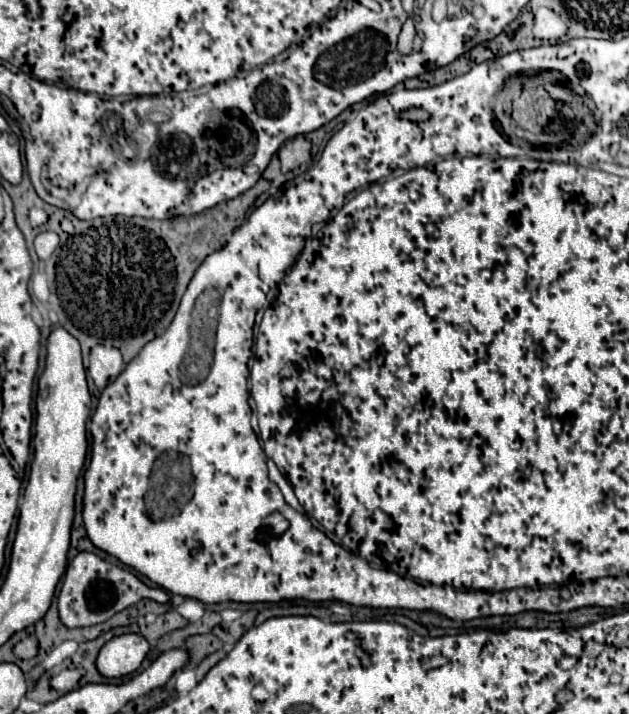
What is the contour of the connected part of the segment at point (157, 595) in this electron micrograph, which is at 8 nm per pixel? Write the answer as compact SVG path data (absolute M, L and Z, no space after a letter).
M79 552L67 566L57 602L59 602L61 622L69 628L79 628L79 626L101 624L111 616L115 616L117 612L137 604L143 598L151 598L156 602L169 602L169 596L165 590L149 588L133 572L115 566L93 552Z

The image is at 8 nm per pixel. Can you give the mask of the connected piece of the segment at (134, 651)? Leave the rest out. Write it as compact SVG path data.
M121 634L109 640L99 656L97 668L107 678L121 678L133 674L149 652L149 642L141 634Z

